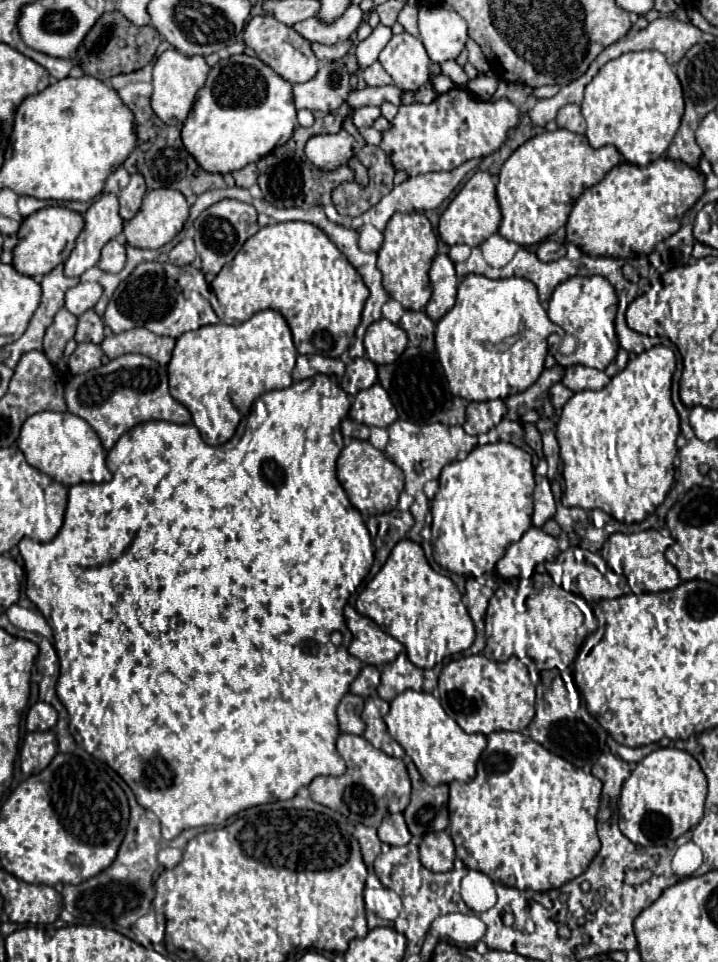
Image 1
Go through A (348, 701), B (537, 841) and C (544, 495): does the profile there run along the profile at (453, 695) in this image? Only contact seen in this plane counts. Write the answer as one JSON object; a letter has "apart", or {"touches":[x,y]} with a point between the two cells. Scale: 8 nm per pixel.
{"A":"apart","B":{"touches":[506,730]},"C":"apart"}

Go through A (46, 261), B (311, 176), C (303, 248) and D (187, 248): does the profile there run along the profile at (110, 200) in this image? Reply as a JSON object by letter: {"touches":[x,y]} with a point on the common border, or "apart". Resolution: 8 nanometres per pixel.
{"A":{"touches":[75,239]},"B":"apart","C":"apart","D":"apart"}

